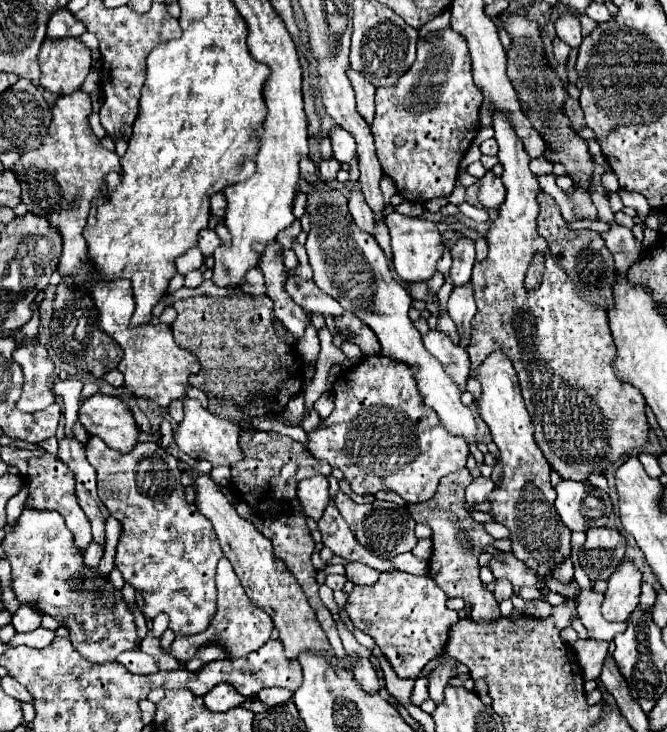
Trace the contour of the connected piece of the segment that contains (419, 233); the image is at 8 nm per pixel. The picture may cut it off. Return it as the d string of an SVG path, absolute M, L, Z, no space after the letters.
M390 213L386 217L386 225L390 229L392 237L392 253L394 253L394 267L402 281L428 281L436 271L436 261L442 257L444 245L442 237L436 229L436 223L420 219L420 217L408 217L402 213Z

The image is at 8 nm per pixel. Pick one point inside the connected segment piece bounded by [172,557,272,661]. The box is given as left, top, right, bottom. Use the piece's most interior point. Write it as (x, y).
(241, 627)

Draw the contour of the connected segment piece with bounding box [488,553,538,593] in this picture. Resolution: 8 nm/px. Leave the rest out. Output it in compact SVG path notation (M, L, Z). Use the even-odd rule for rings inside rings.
M504 553L502 559L498 557L492 557L490 563L488 563L488 569L492 571L492 575L496 579L504 577L508 581L512 581L514 585L514 591L518 593L520 589L524 587L532 587L532 589L538 589L536 583L538 583L538 577L534 573L528 573L526 567L522 565L522 561L518 561L512 553Z

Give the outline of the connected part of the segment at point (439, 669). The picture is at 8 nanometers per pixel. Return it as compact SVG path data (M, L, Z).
M442 653L442 655L446 657L446 661L440 663L440 665L436 665L436 667L430 671L430 675L428 675L428 691L430 691L430 697L434 699L434 703L442 701L442 693L444 693L446 683L448 683L452 677L458 675L454 659L448 657L446 653Z

